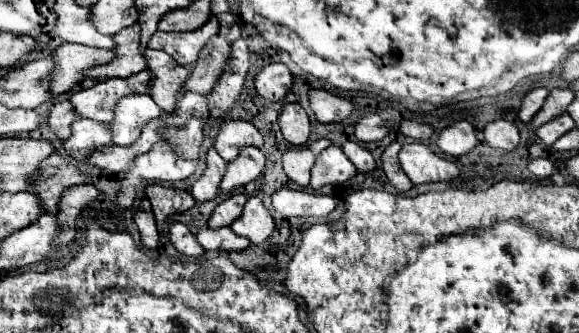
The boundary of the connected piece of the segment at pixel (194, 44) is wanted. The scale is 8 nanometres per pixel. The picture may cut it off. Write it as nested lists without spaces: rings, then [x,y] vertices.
[[[212,16],[206,26],[190,32],[190,34],[174,34],[174,32],[154,32],[148,42],[148,48],[162,50],[170,54],[180,66],[192,66],[198,60],[198,52],[204,44],[218,34],[218,20]]]

